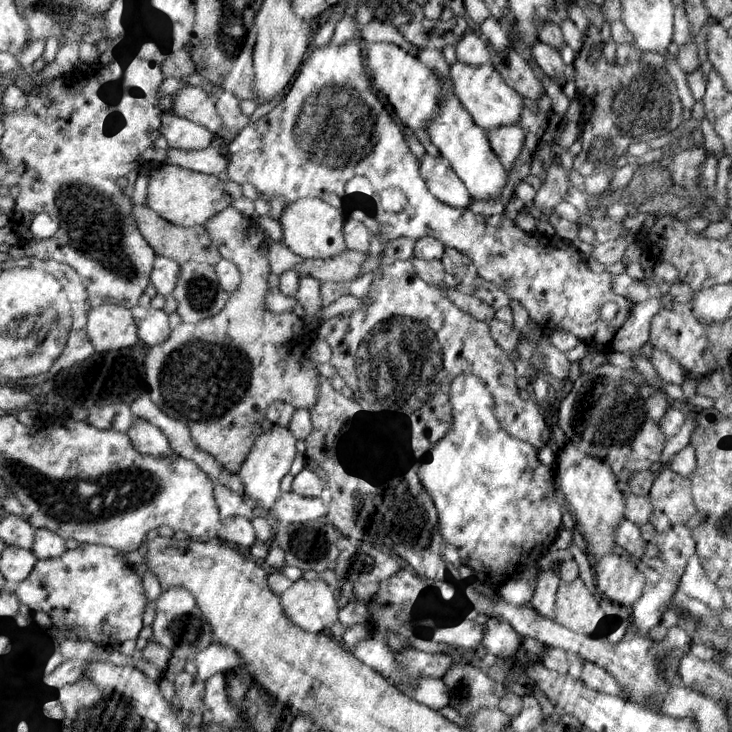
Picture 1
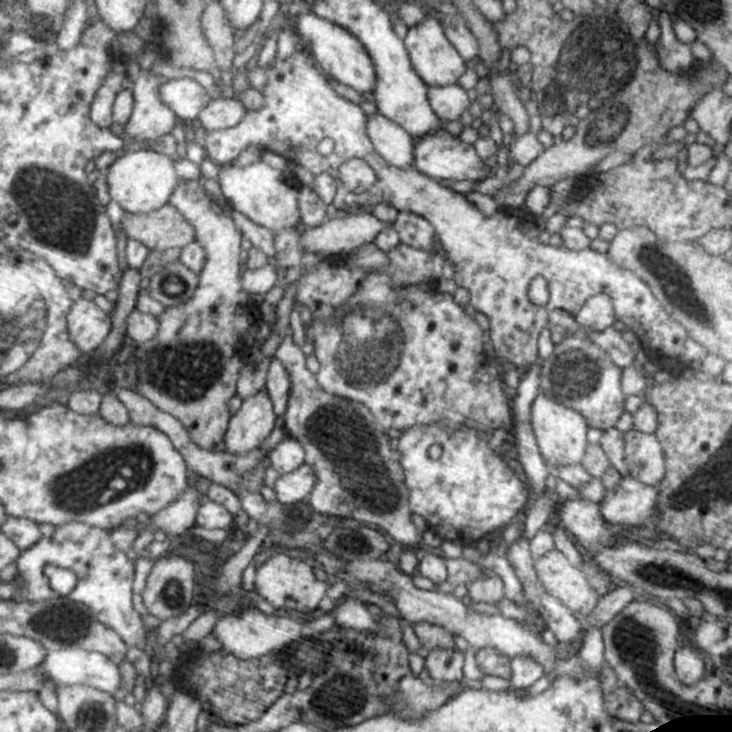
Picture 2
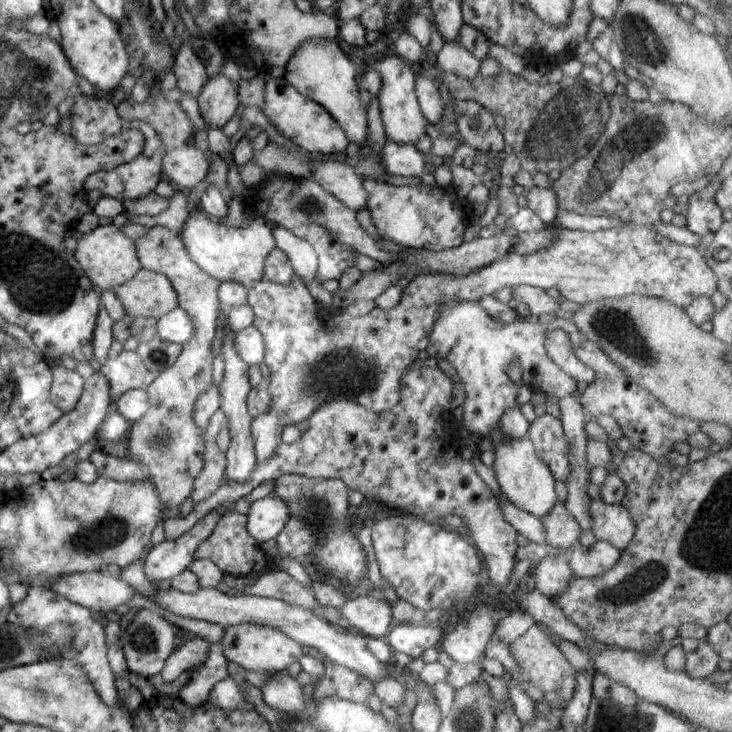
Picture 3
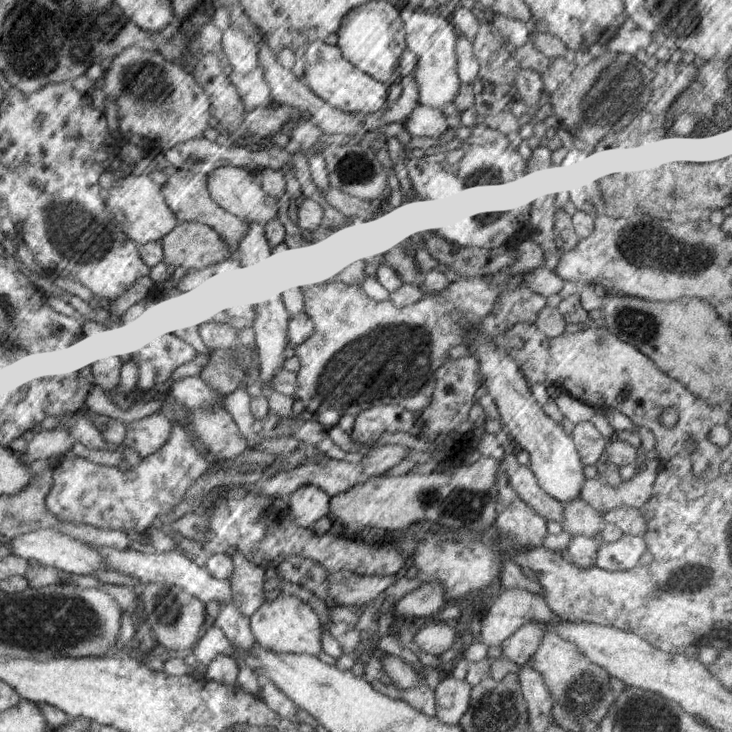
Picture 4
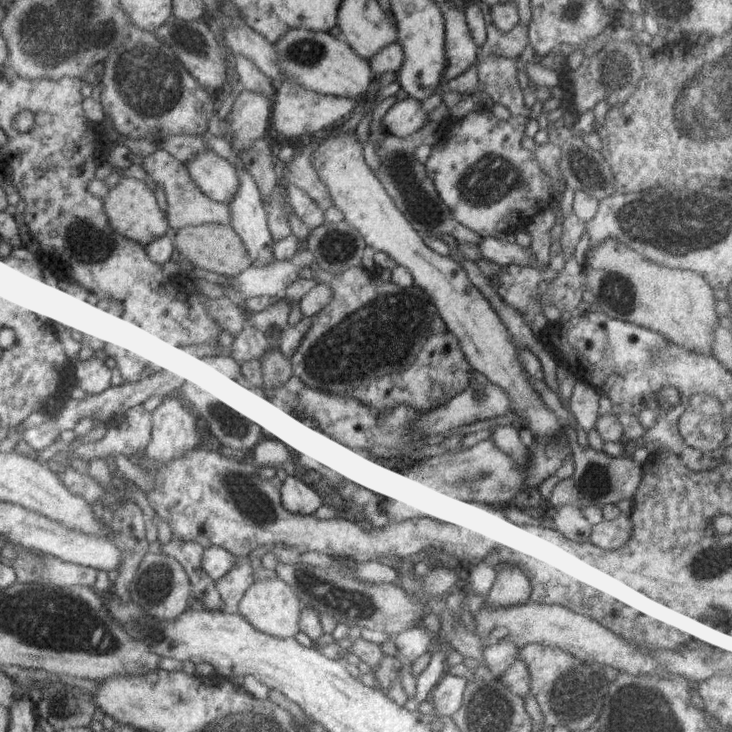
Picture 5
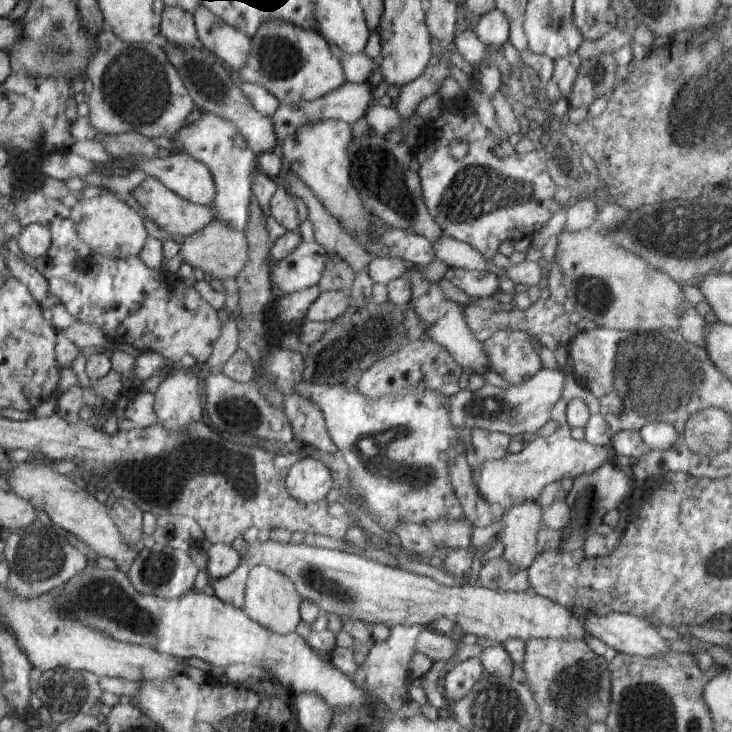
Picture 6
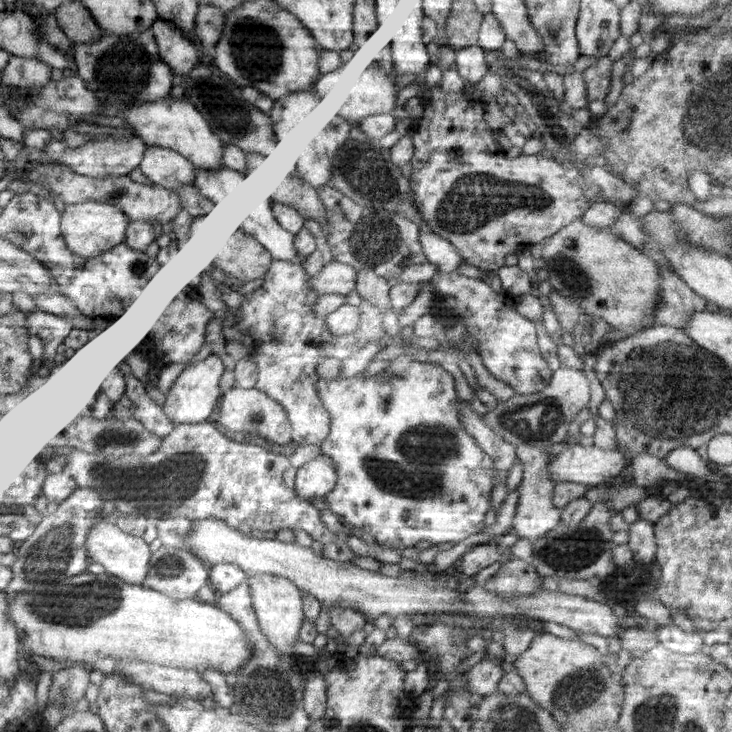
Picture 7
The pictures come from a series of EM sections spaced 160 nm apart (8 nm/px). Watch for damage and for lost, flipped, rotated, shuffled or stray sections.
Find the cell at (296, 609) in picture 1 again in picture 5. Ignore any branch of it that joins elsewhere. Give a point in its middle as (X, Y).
(273, 607)

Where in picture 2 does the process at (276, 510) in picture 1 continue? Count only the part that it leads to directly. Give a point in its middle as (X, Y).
(291, 488)

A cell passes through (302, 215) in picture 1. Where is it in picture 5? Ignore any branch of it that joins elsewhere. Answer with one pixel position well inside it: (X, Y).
(214, 175)

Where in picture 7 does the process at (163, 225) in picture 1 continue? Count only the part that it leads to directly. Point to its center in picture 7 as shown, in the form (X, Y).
(237, 254)

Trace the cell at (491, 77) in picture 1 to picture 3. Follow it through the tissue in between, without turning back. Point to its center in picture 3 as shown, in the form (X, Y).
(402, 118)

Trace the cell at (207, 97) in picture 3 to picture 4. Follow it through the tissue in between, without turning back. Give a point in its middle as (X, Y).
(254, 91)

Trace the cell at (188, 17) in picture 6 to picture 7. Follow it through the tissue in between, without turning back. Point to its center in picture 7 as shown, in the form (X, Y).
(175, 49)

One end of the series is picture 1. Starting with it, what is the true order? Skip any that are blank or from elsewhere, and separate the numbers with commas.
1, 2, 3, 4, 5, 6, 7

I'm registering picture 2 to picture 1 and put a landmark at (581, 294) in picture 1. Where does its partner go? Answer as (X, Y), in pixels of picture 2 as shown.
(551, 259)

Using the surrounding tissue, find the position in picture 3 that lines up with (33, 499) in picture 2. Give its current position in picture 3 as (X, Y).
(14, 567)

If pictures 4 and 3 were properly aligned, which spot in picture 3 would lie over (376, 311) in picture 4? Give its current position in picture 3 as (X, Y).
(327, 319)

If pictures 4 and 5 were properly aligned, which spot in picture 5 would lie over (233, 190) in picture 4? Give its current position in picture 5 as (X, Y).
(242, 194)

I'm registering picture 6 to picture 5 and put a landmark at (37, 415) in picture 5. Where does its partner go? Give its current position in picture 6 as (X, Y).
(41, 407)

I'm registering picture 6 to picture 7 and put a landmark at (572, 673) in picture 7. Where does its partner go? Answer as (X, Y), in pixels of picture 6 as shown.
(565, 667)

